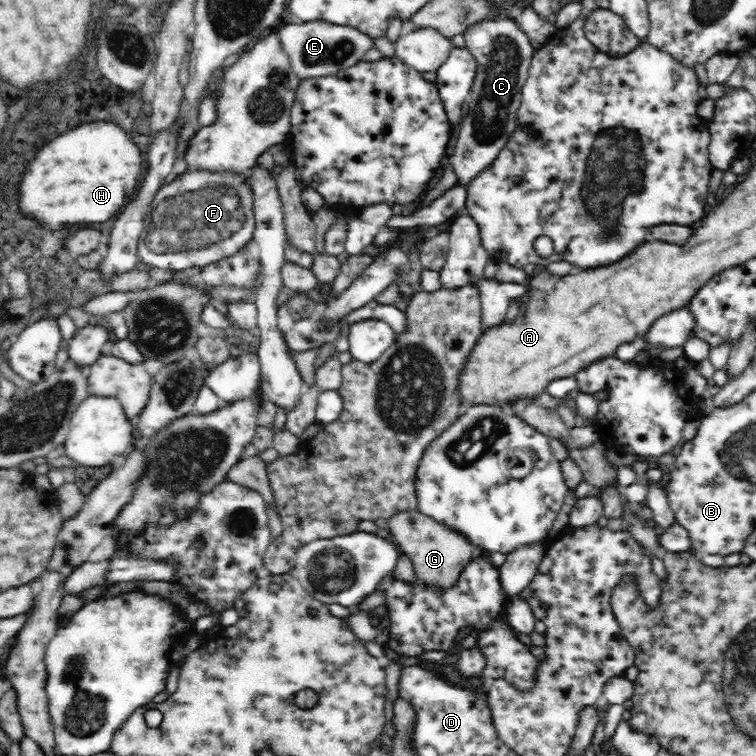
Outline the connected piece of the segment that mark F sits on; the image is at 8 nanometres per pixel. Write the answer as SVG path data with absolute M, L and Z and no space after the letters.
M206 170L188 171L183 175L177 177L173 182L162 187L155 196L155 199L151 202L151 208L147 212L144 233L141 235L138 244L138 256L142 265L150 265L156 268L163 268L164 270L186 270L191 266L205 267L210 263L217 263L222 258L230 255L234 255L236 252L241 251L248 244L254 242L254 232L256 232L255 214L254 214L254 203L253 194L248 183L249 172L234 173L234 172L210 172Z

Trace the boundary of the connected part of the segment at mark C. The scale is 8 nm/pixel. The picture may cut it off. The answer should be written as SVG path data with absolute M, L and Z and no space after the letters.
M503 15L468 26L462 37L464 46L476 59L477 73L468 98L469 111L460 125L454 152L448 154L448 166L458 174L458 184L468 186L475 177L487 174L498 153L508 143L510 134L517 130L522 87L536 48L515 19Z

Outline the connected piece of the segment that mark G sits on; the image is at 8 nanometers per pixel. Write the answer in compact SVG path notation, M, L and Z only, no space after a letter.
M418 509L393 514L386 522L386 526L402 552L412 559L416 578L428 588L436 588L440 591L450 590L461 577L465 566L474 560L473 546L470 546L470 541L466 542L462 534L454 534L452 529L446 530L445 525L427 517Z

